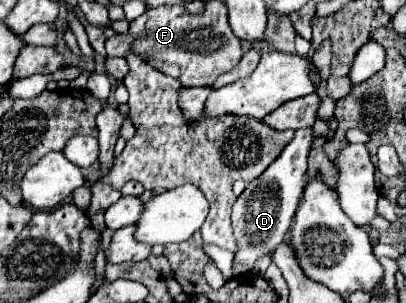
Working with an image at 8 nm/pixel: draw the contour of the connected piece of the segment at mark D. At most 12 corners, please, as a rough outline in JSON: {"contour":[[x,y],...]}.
{"contour":[[312,129],[232,205],[234,263],[248,271],[286,239]]}

